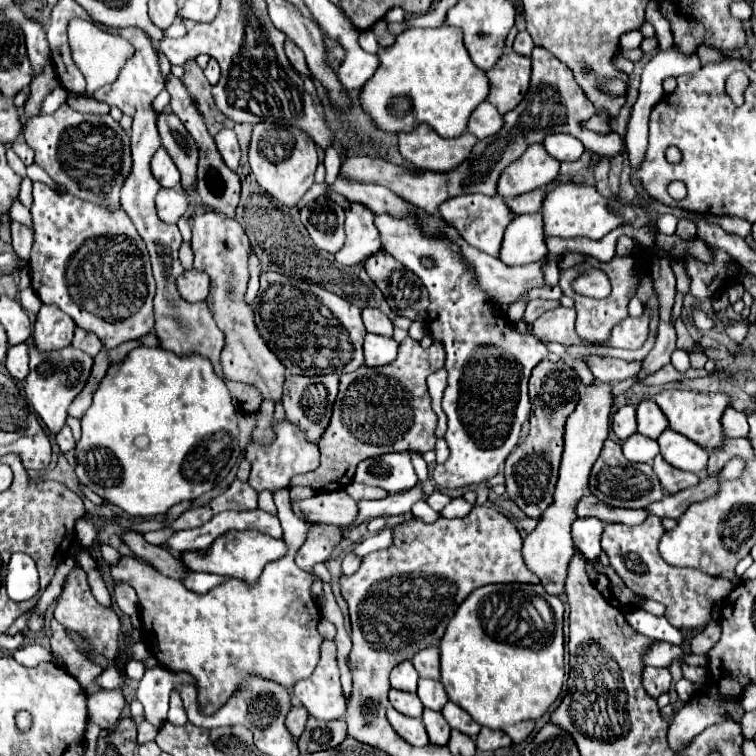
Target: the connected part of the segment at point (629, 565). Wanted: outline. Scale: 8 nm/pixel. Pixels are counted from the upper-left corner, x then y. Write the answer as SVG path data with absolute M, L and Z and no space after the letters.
M647 517L641 525L629 527L623 523L609 523L605 525L605 533L601 539L603 551L609 555L609 561L617 575L625 581L629 589L641 593L645 599L653 599L665 605L665 617L677 629L701 629L711 619L711 609L717 601L725 599L731 593L731 583L727 579L711 577L699 569L689 567L673 567L667 565L659 551L659 539L663 535L661 519Z

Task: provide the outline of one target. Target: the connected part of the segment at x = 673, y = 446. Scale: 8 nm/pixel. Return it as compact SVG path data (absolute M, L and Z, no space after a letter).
M665 429L659 435L657 443L661 447L661 455L665 457L665 461L681 471L701 473L707 465L707 457L709 457L707 449L687 437L681 437L681 433L673 429Z

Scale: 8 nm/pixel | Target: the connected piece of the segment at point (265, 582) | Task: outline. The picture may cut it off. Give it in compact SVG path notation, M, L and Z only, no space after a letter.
M289 487L275 491L273 497L275 497L275 505L277 505L277 517L283 527L283 539L289 545L289 553L281 561L273 561L273 563L265 565L265 569L253 589L247 589L247 585L241 585L241 581L237 581L237 579L225 579L211 591L197 595L197 593L189 591L187 587L183 587L177 579L161 575L157 569L149 567L145 561L137 559L137 557L123 557L119 565L111 567L111 577L115 583L127 583L137 591L139 615L143 615L143 621L147 621L145 633L149 635L149 647L151 647L151 653L157 659L157 663L163 667L169 667L169 669L185 671L195 677L197 703L199 703L199 711L203 715L217 713L219 707L225 705L225 701L235 691L235 685L247 673L257 673L261 677L269 677L271 681L277 681L291 689L299 679L309 677L319 661L319 645L321 645L323 637L317 633L317 621L321 619L321 611L317 609L315 601L311 599L313 577L309 577L309 573L301 571L295 565L295 555L307 539L309 523L301 521L291 511Z

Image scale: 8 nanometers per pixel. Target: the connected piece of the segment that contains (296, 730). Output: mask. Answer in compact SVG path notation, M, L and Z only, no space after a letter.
M303 705L291 709L291 713L289 713L289 717L287 717L287 729L289 729L289 733L291 733L295 739L299 739L299 735L303 733L305 723L307 723L307 717L309 717L309 713L307 713L307 709L305 709Z

